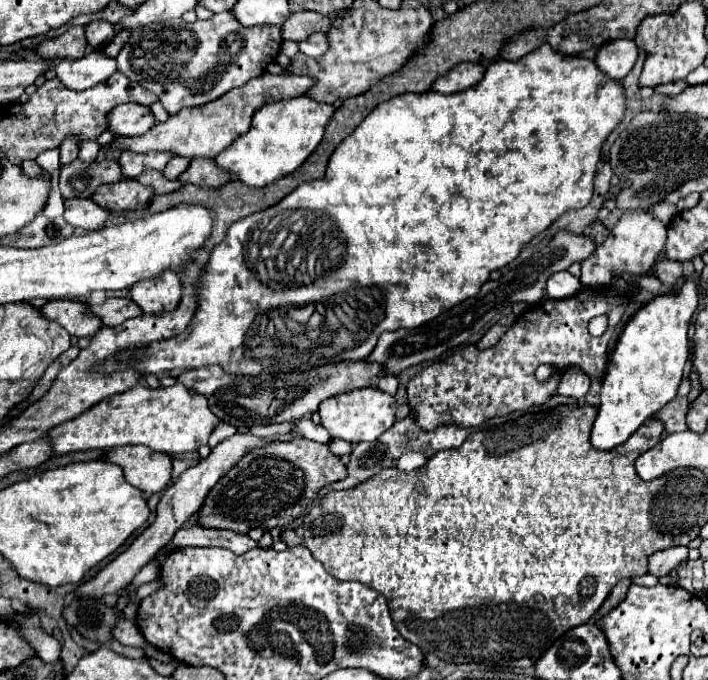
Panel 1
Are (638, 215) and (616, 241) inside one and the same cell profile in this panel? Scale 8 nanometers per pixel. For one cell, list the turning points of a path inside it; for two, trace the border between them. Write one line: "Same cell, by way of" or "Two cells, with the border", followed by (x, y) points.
Same cell, by way of (626, 245)

